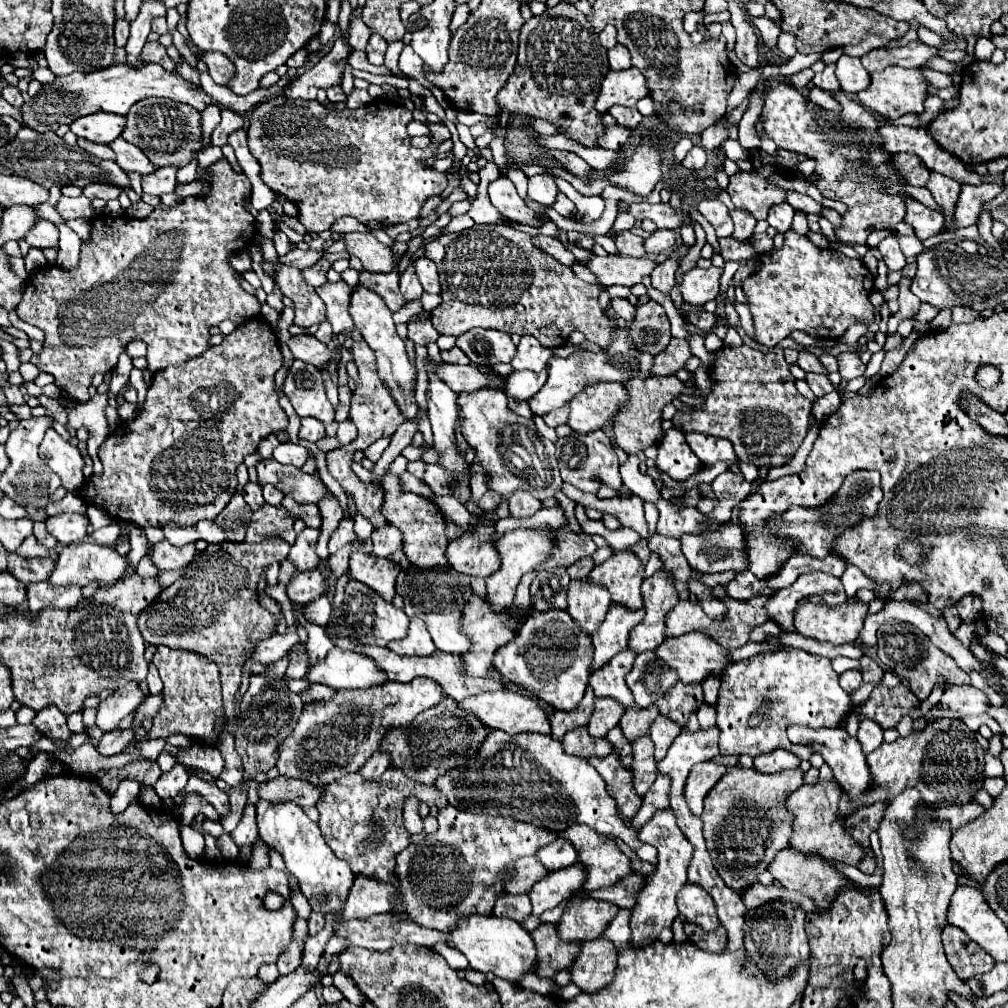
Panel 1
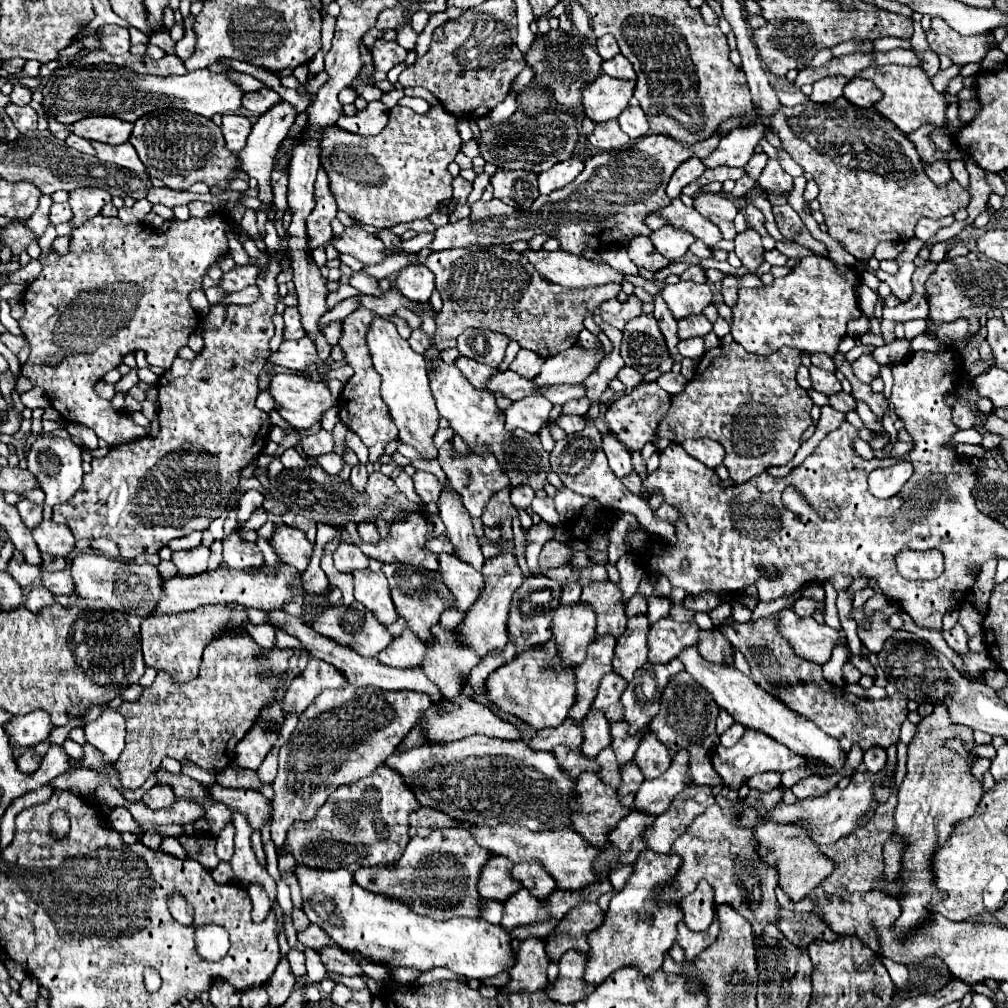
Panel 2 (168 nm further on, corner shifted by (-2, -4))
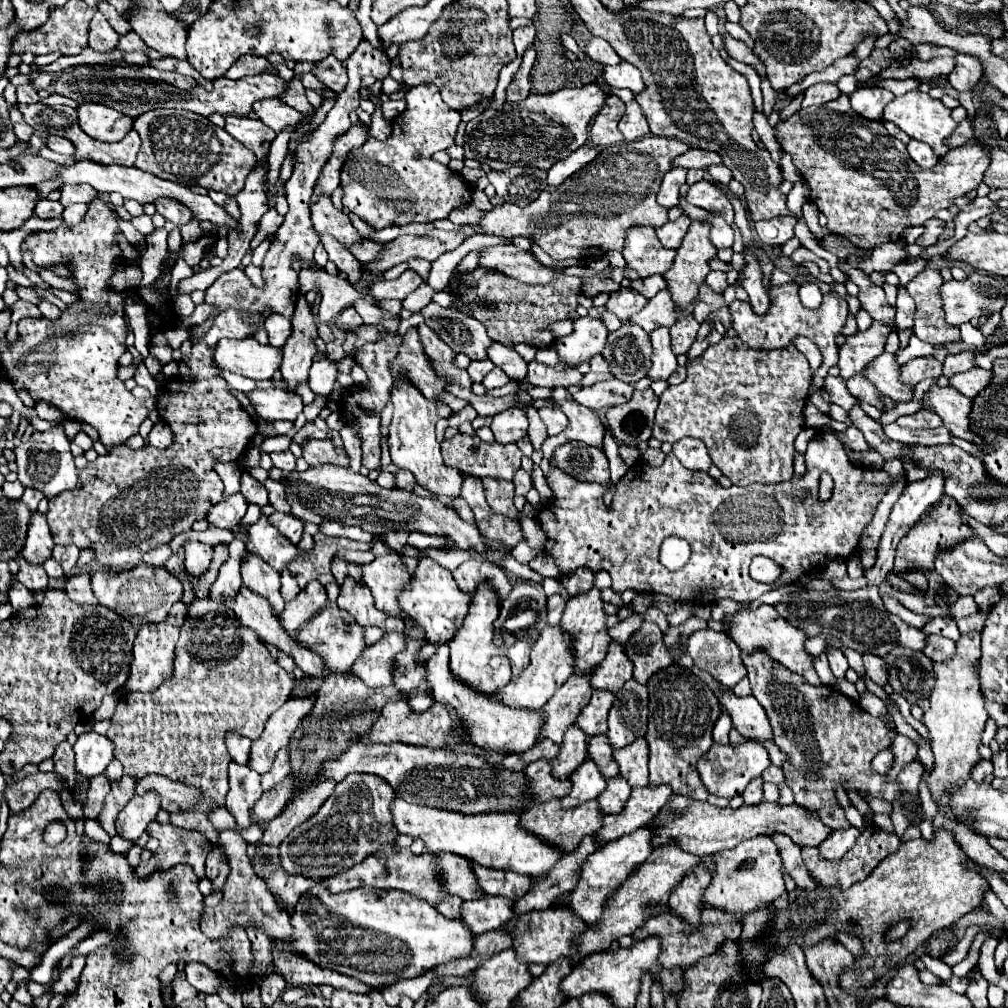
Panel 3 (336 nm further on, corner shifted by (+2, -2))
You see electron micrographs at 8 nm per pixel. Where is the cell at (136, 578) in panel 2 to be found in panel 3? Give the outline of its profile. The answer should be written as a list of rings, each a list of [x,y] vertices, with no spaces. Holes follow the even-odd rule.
[[[138,567],[124,573],[112,573],[112,571],[92,571],[90,573],[92,591],[100,605],[116,611],[124,619],[132,621],[134,627],[144,623],[160,623],[168,617],[170,607],[180,601],[182,597],[182,583],[164,569],[164,573],[158,573],[150,567]]]

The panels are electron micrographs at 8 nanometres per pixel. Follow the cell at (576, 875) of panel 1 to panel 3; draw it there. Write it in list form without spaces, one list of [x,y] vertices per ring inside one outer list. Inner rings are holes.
[[[484,897],[462,903],[462,917],[474,935],[504,925],[510,915],[514,915],[514,901],[508,901],[508,897]]]

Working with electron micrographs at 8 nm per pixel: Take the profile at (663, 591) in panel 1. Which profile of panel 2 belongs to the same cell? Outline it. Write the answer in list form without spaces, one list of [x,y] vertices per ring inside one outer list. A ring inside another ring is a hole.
[[[644,615],[628,619],[628,629],[616,641],[612,659],[612,671],[618,673],[622,679],[630,681],[634,671],[648,661],[646,637],[648,637],[648,619],[644,619]]]

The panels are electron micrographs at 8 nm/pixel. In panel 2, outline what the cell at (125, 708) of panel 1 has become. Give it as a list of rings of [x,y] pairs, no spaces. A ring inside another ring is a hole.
[[[104,709],[96,721],[86,723],[84,727],[86,743],[96,747],[108,765],[118,761],[124,749],[124,733],[124,719],[120,719],[118,711],[112,709]]]

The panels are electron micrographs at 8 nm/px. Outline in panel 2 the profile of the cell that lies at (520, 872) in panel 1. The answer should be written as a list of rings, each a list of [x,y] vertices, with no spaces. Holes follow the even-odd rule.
[[[500,857],[488,859],[488,863],[482,867],[478,877],[480,897],[492,899],[492,901],[504,901],[508,899],[508,895],[512,895],[512,891],[518,891],[520,883],[516,883],[514,879],[508,879],[510,869],[512,867],[508,867],[508,863],[504,863],[504,859]]]

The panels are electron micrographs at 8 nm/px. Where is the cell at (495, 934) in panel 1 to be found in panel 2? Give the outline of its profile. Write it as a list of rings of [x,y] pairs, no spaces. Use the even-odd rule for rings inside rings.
[[[298,865],[296,877],[298,877],[298,885],[302,889],[302,905],[304,905],[302,909],[304,909],[306,917],[310,919],[310,923],[318,925],[334,941],[334,945],[338,949],[352,955],[354,959],[362,957],[366,961],[382,963],[392,969],[394,967],[412,967],[418,971],[428,971],[432,967],[450,967],[458,975],[474,977],[474,979],[494,977],[496,973],[512,969],[512,965],[514,965],[514,953],[512,953],[510,937],[506,935],[506,931],[498,925],[490,925],[488,921],[484,921],[480,917],[478,919],[460,917],[460,919],[448,919],[448,921],[420,917],[404,901],[360,889],[354,881],[352,873],[348,873],[348,871],[320,871],[320,869],[308,869],[308,867]]]

